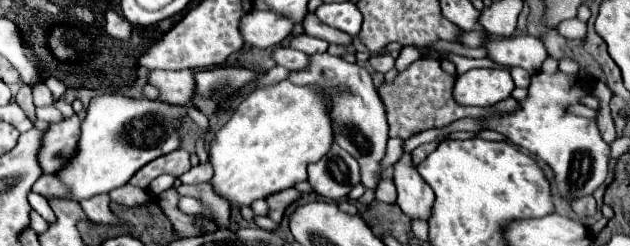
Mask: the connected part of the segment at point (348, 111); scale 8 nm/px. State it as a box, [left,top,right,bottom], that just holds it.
[288,53,388,189]

